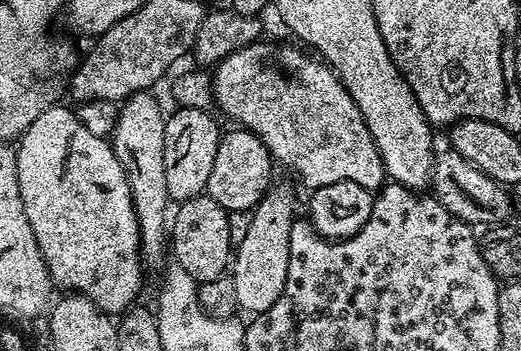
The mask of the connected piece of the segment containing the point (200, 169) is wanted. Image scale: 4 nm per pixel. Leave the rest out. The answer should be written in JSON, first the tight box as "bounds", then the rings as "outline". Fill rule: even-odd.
{"bounds":[163,106,223,204],"outline":[[[182,106],[175,110],[165,120],[163,160],[167,172],[167,192],[174,203],[180,204],[205,194],[223,130],[222,127],[217,127],[217,122],[209,115],[211,113],[208,109],[196,110]]]}

